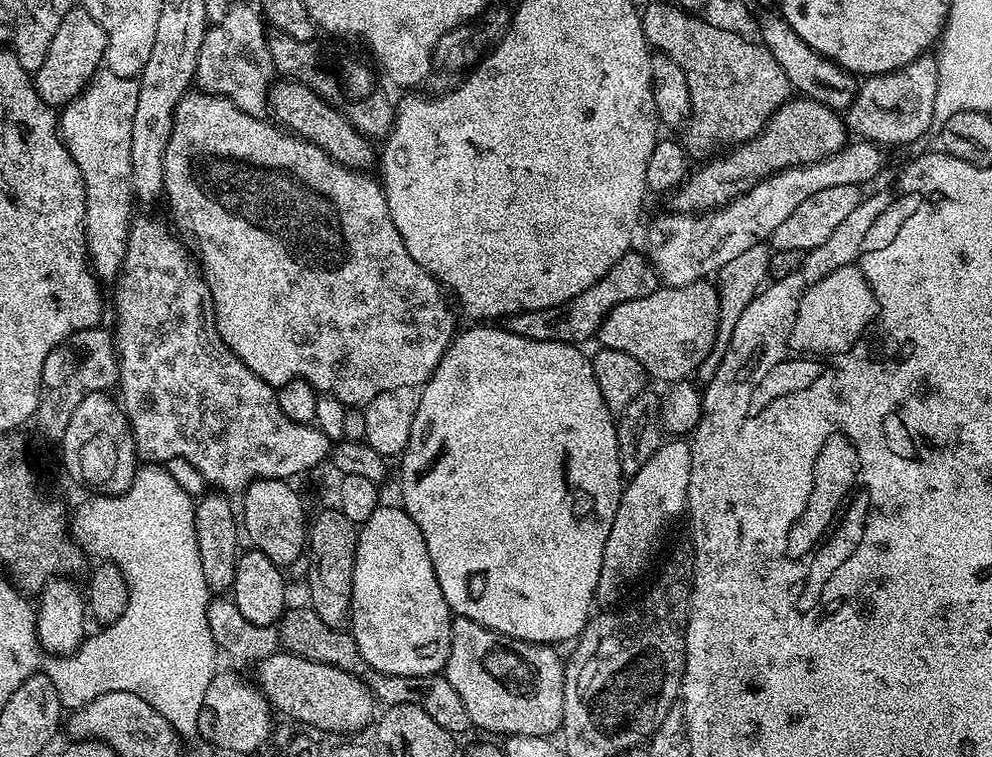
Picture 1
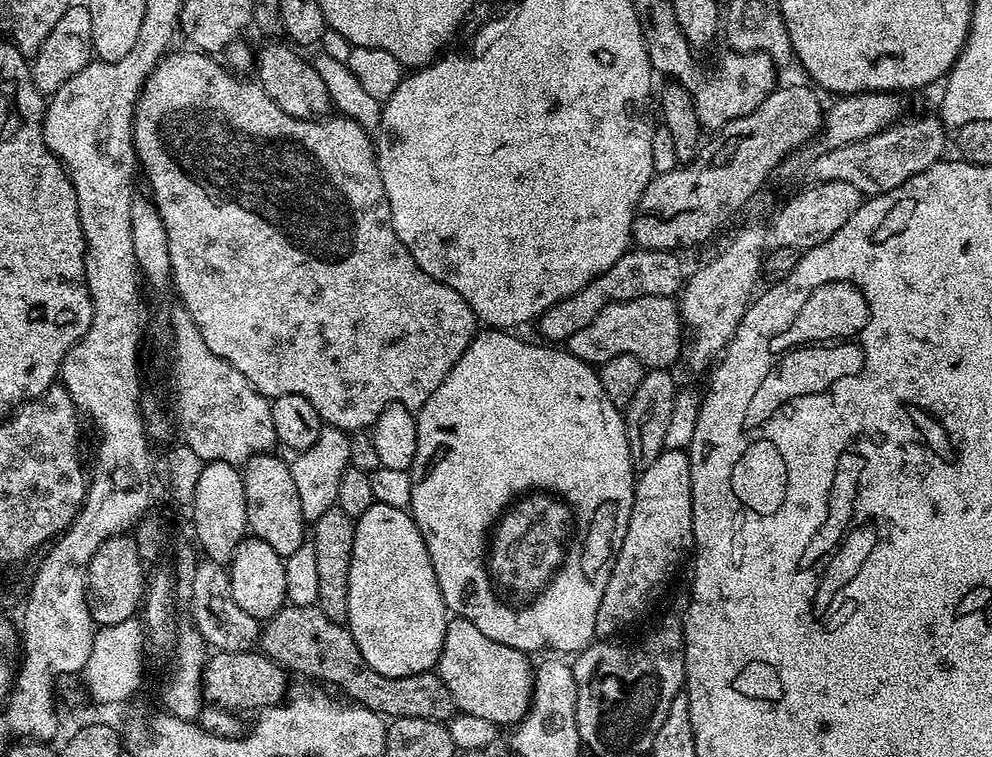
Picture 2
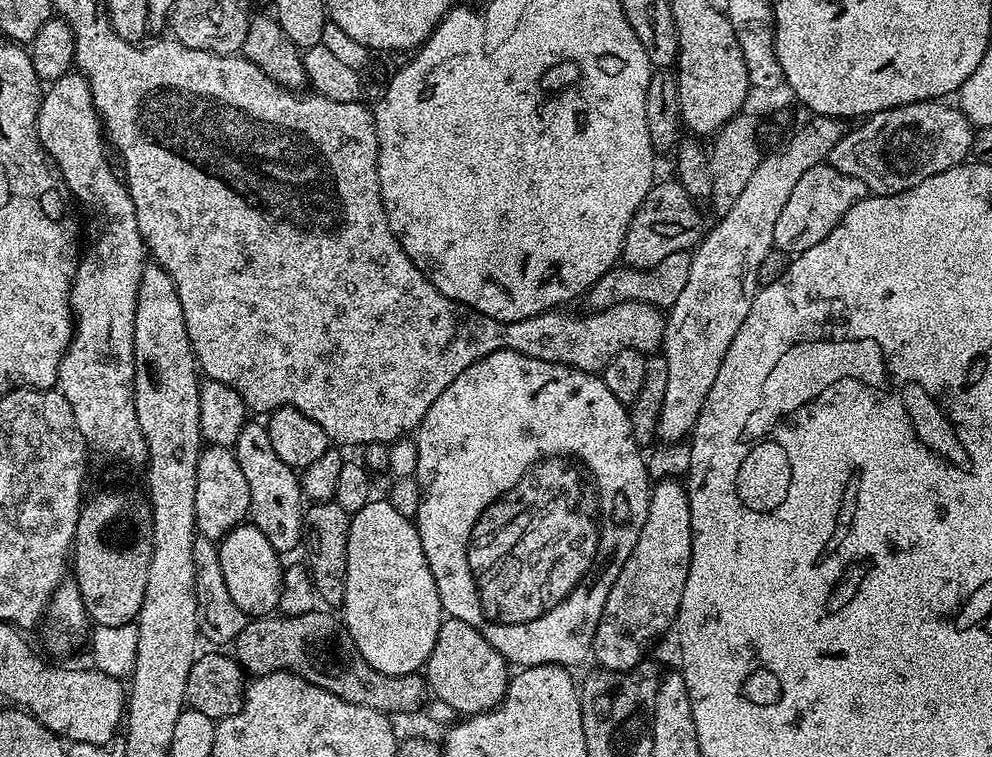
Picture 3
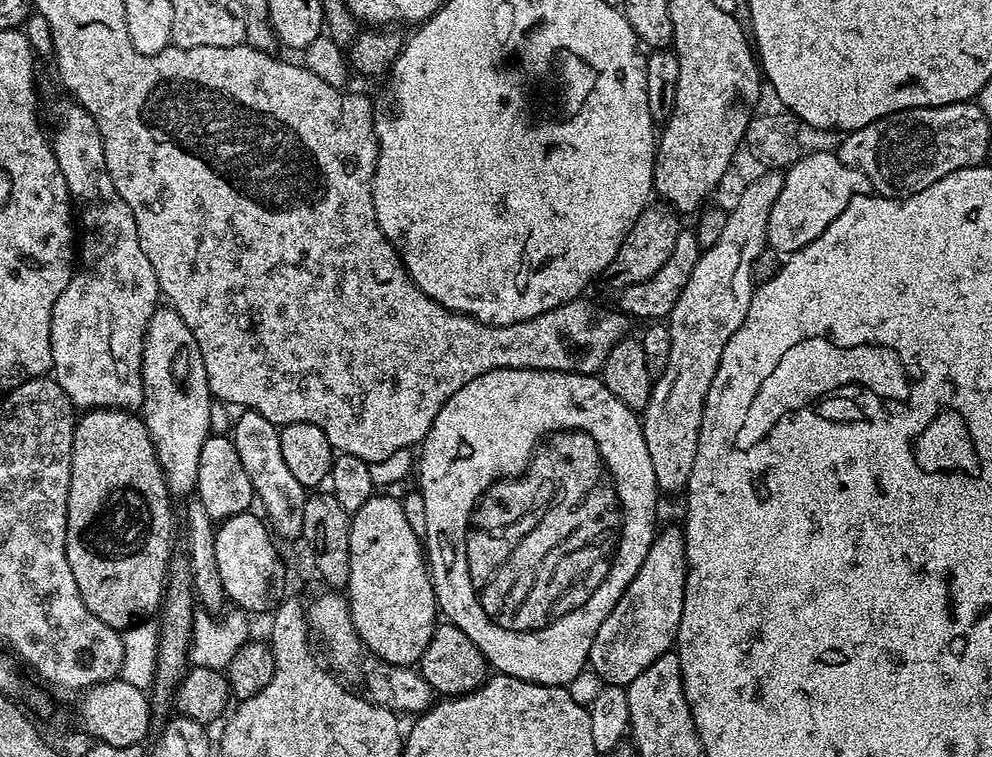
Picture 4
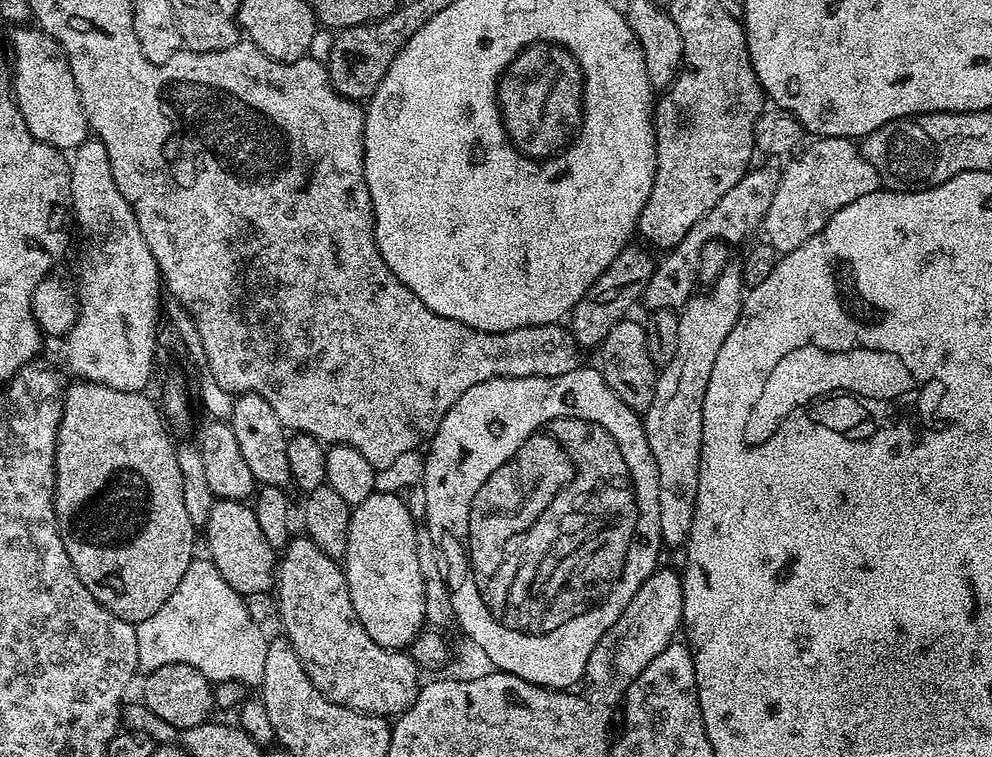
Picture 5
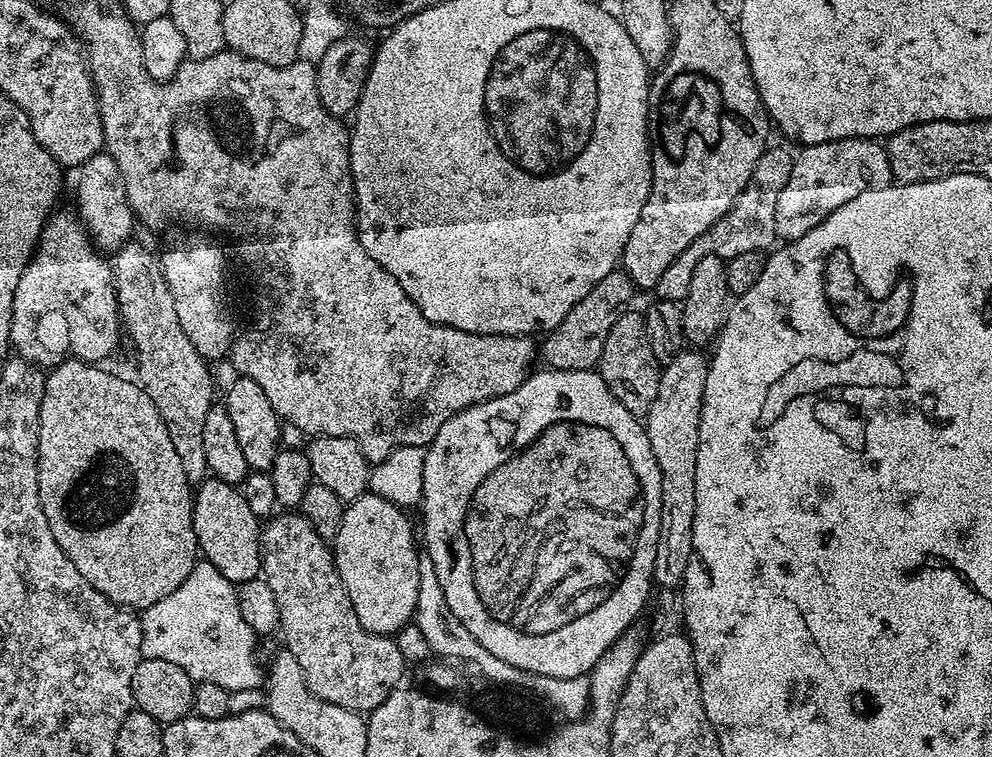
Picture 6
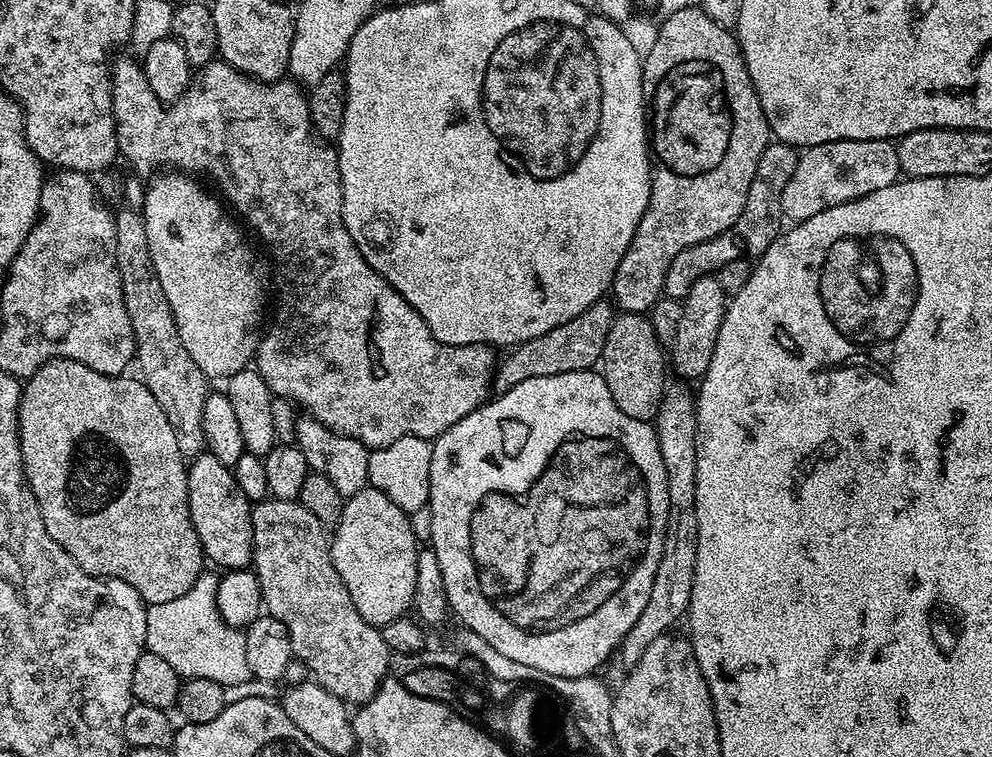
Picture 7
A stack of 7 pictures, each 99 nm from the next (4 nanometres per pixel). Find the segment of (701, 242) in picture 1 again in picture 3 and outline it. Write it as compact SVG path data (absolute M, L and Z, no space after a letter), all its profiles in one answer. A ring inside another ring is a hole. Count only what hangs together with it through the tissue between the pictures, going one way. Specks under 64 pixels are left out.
M923 100L906 106L898 106L890 110L882 110L874 115L861 119L857 128L849 127L843 138L830 150L827 163L834 170L842 170L842 174L850 174L850 178L858 178L868 188L869 193L878 196L889 196L910 190L918 186L918 182L926 182L934 174L942 170L950 170L954 166L965 163L972 152L974 125L968 121L959 107L948 105L940 100Z

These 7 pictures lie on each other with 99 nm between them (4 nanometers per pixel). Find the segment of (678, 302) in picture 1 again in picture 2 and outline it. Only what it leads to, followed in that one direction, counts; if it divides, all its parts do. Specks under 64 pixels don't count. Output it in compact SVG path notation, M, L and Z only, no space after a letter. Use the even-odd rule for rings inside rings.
M643 296L607 304L583 330L566 341L567 351L593 366L610 362L618 354L630 354L644 363L645 369L671 369L686 348L686 329L677 301L670 296Z

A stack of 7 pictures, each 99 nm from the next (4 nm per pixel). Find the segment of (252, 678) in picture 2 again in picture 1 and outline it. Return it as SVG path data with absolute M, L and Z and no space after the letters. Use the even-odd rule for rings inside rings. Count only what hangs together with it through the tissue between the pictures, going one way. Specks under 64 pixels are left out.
M287 650L275 652L255 665L255 683L269 705L312 728L334 734L350 734L371 725L376 714L374 694L359 676L326 663L311 662Z

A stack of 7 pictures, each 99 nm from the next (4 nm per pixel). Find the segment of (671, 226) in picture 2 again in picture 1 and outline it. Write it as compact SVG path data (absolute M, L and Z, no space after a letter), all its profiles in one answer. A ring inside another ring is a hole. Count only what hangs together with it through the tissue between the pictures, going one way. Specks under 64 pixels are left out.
M789 98L752 140L711 157L697 167L697 172L689 171L684 183L671 193L671 211L699 214L726 205L775 172L813 164L837 153L848 143L849 136L847 123L837 111L812 98Z

